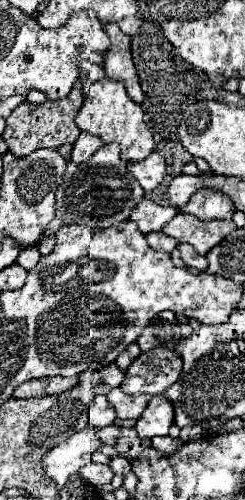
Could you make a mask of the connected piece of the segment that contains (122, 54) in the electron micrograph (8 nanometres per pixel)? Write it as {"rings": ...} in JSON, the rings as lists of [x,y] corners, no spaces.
{"rings":[[[105,24],[105,32],[111,38],[111,46],[105,54],[105,74],[111,80],[119,80],[125,84],[127,94],[135,100],[135,102],[143,102],[143,92],[139,86],[139,78],[131,60],[131,50],[129,50],[129,36],[121,32],[121,28],[117,24]]]}

